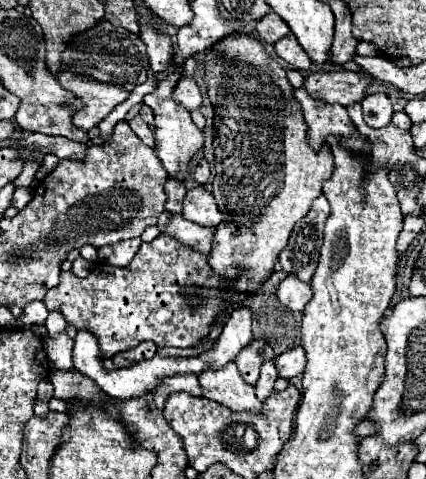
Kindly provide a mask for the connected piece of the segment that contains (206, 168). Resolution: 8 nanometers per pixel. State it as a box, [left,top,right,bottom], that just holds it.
[194,158,210,184]

